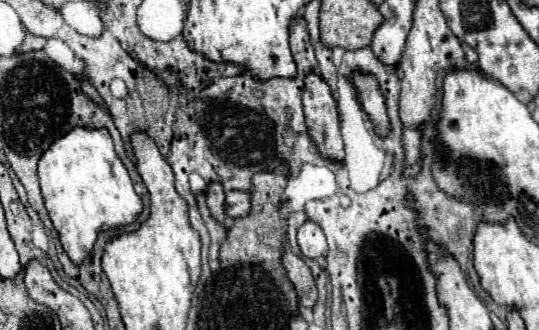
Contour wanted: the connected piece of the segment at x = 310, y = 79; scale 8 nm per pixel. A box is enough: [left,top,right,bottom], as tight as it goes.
[303,72,343,160]

